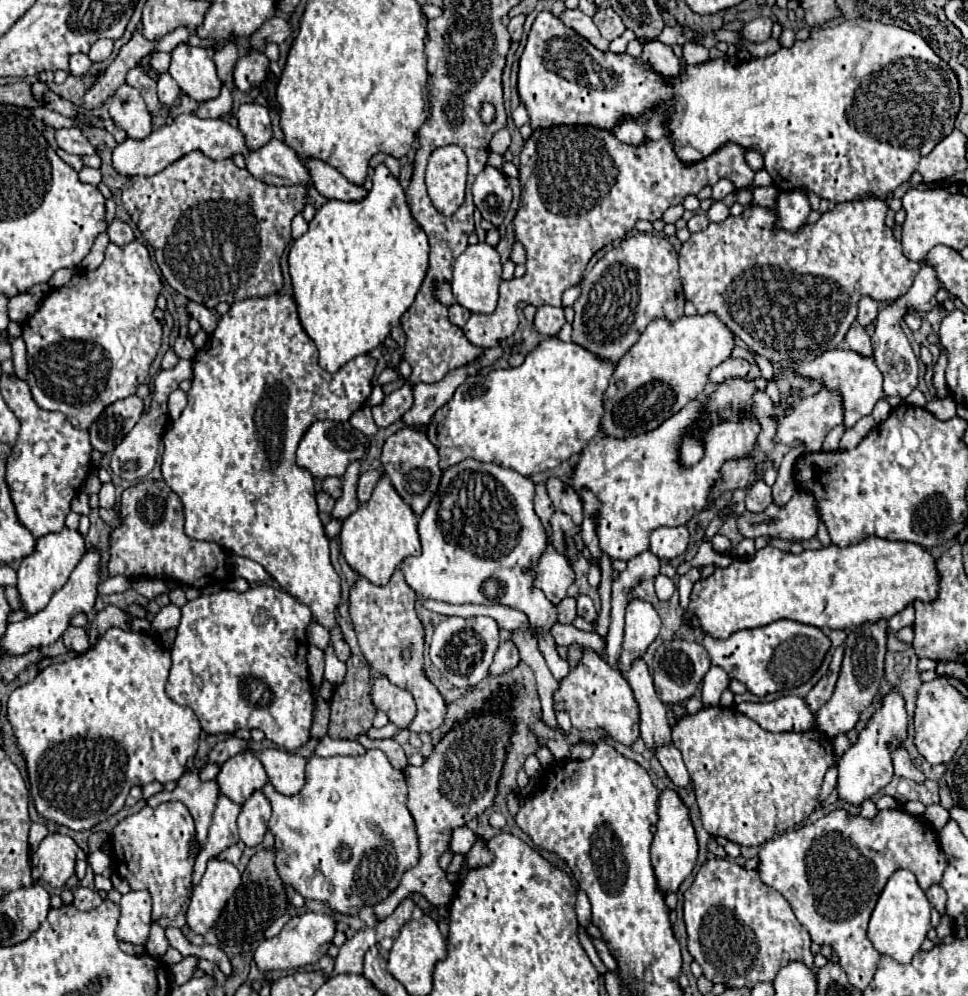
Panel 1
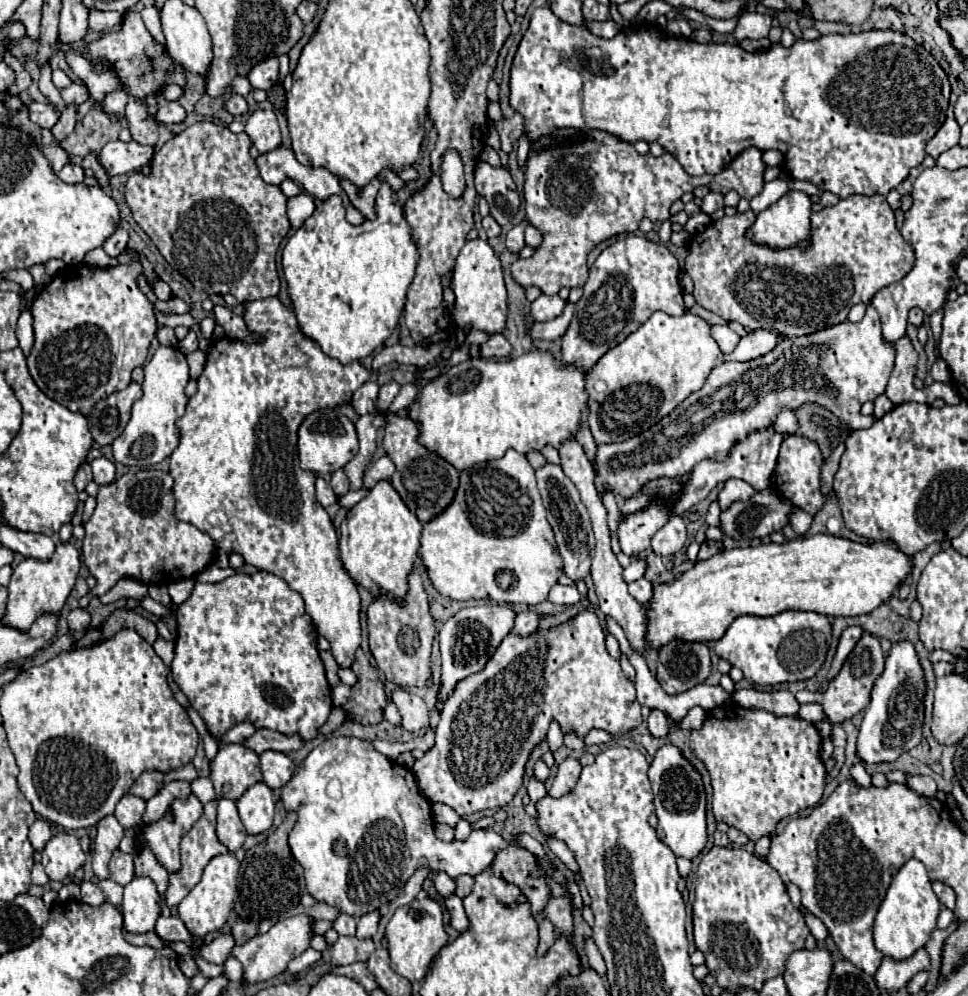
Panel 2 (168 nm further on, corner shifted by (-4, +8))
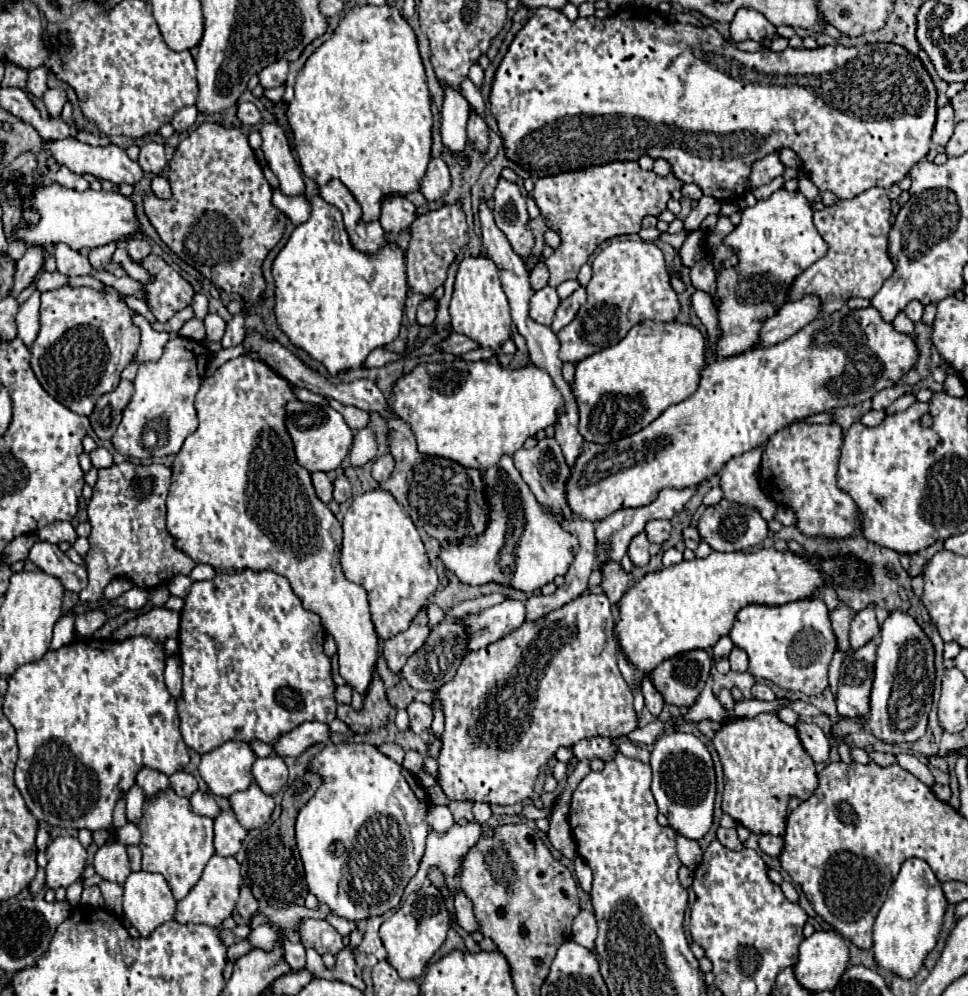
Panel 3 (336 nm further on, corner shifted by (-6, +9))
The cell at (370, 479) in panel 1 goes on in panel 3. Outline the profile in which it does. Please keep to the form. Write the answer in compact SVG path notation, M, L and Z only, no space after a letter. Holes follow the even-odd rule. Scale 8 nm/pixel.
M384 454L384 456L380 456L374 462L374 466L372 466L372 478L376 482L386 482L390 478L392 470L394 470L394 458L392 458L392 454Z

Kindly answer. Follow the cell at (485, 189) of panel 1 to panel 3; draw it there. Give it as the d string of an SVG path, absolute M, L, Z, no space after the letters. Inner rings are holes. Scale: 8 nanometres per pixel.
M500 178L494 190L494 220L496 226L506 234L512 244L512 250L526 258L532 252L534 236L528 230L528 212L526 212L526 198L522 198L518 186Z

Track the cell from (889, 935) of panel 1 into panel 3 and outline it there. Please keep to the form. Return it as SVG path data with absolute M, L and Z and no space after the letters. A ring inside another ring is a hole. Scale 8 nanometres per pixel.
M908 858L896 880L888 890L888 898L882 904L876 922L874 922L874 960L878 966L890 970L892 974L910 980L922 968L924 958L932 952L938 942L944 912L946 912L946 896L942 892L942 884L928 866L926 860Z

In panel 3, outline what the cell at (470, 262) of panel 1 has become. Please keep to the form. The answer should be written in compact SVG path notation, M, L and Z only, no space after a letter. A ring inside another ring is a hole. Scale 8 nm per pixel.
M470 256L460 262L450 300L450 326L454 332L472 338L480 348L498 350L510 338L510 308L500 284L498 268L492 260L484 256Z

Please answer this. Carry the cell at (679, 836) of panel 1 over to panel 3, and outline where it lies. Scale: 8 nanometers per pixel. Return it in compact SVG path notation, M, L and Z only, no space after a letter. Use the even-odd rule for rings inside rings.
M670 732L656 740L652 758L652 794L662 814L668 816L670 828L686 838L700 840L712 826L714 798L716 798L716 772L708 746L686 732Z

